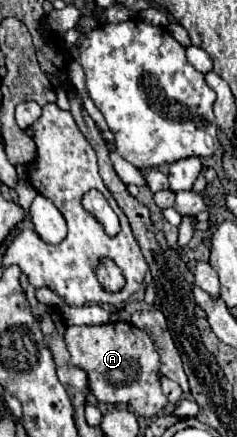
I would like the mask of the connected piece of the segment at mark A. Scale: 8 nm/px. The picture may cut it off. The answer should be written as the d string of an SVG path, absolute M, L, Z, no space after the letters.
M119 320L111 324L101 324L101 326L67 326L65 332L65 344L71 354L71 364L85 370L89 378L89 390L97 398L97 402L103 404L123 404L129 410L133 410L139 416L155 416L167 406L167 398L161 392L159 386L159 356L157 350L153 348L151 338L141 332L139 328Z

